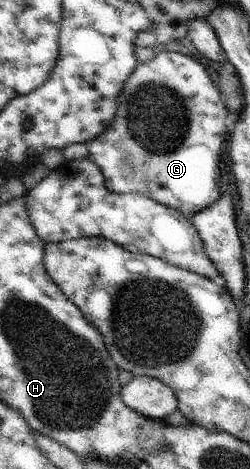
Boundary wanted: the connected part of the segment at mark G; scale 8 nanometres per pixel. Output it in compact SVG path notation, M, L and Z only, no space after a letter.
M172 52L157 53L153 60L139 63L135 72L127 78L117 98L117 112L109 128L85 144L64 148L65 160L93 162L97 168L101 168L105 186L115 194L141 194L159 204L175 208L188 217L199 214L207 206L215 204L222 195L219 190L219 154L223 146L223 134L229 134L225 128L229 112L214 84L208 70L190 56Z

